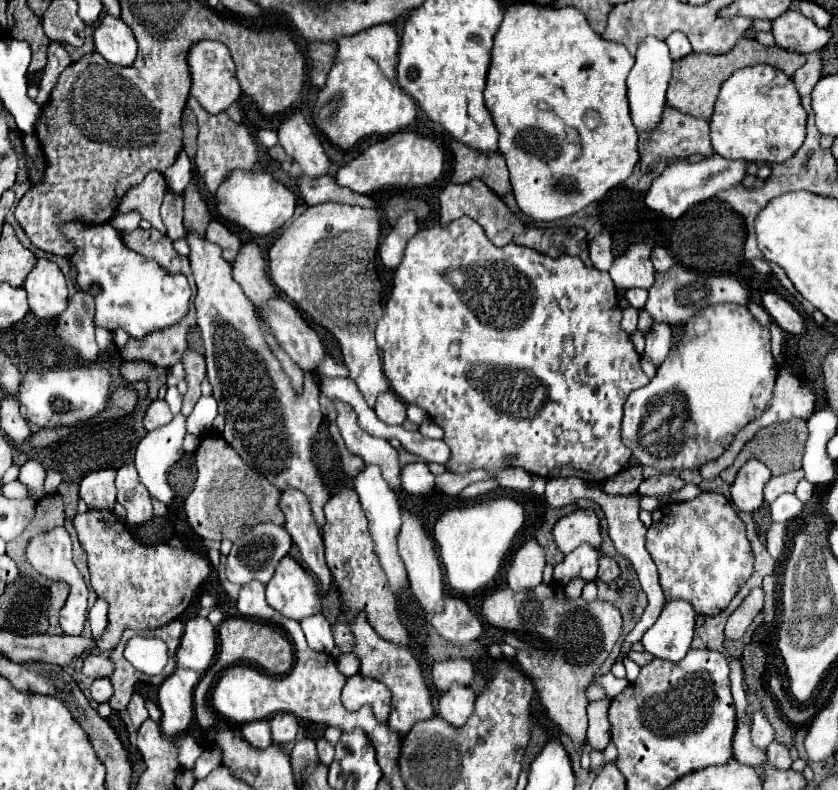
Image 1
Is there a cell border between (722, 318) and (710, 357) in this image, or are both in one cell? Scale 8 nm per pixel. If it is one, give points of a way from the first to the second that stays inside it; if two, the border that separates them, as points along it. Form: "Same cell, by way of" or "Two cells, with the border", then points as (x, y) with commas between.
Same cell, by way of (715, 352)

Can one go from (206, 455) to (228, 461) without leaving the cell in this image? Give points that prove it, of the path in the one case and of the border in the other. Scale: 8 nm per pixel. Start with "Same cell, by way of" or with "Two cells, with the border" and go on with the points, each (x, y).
Same cell, by way of (218, 457)

